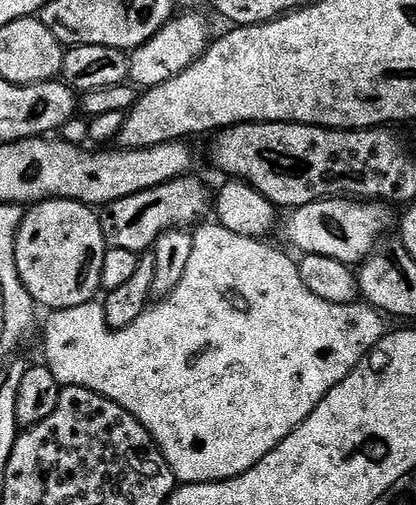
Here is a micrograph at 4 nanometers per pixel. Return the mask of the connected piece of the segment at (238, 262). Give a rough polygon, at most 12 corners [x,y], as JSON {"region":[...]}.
{"region":[[213,226],[126,332],[43,363],[181,485],[245,476],[377,346],[368,306]]}

